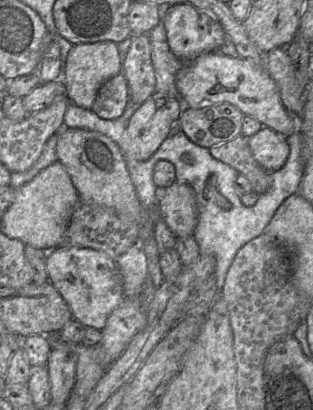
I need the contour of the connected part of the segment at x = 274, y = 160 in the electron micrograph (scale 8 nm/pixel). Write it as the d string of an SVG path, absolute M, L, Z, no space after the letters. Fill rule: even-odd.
M268 127L248 138L249 148L254 159L268 172L281 169L287 161L290 146L286 137Z

